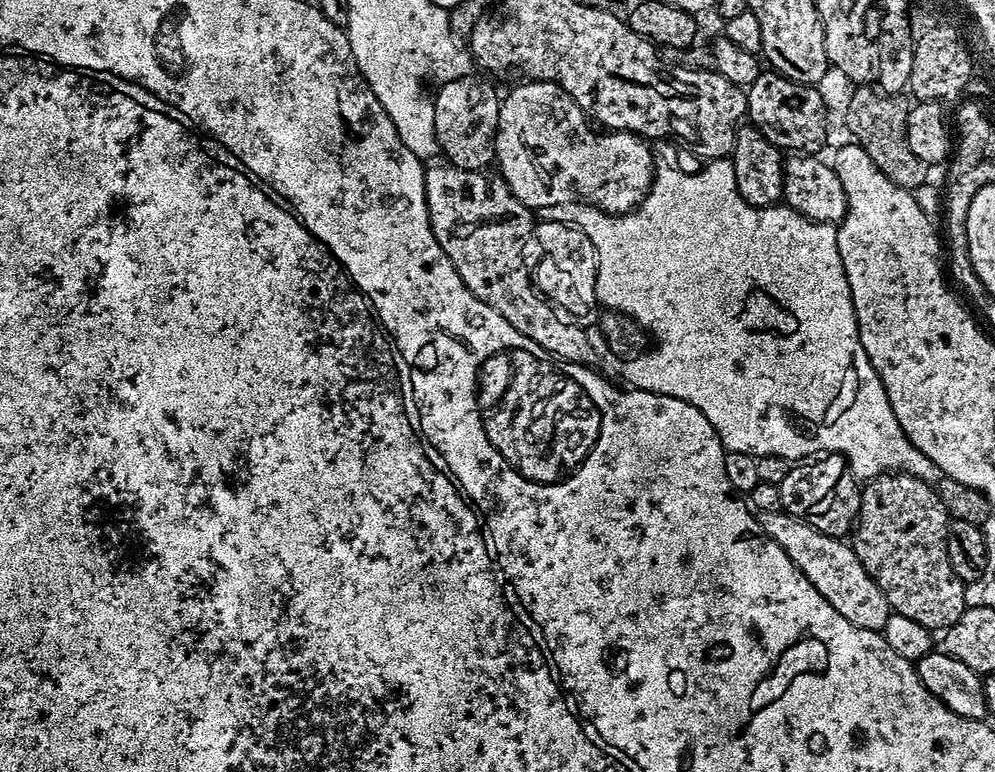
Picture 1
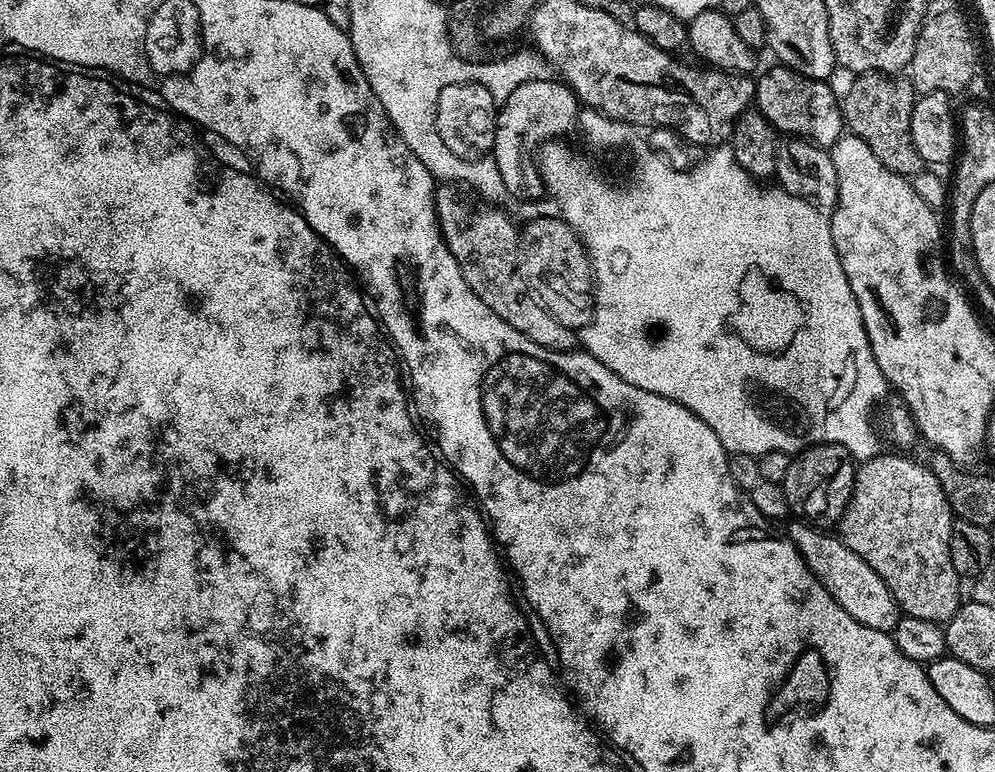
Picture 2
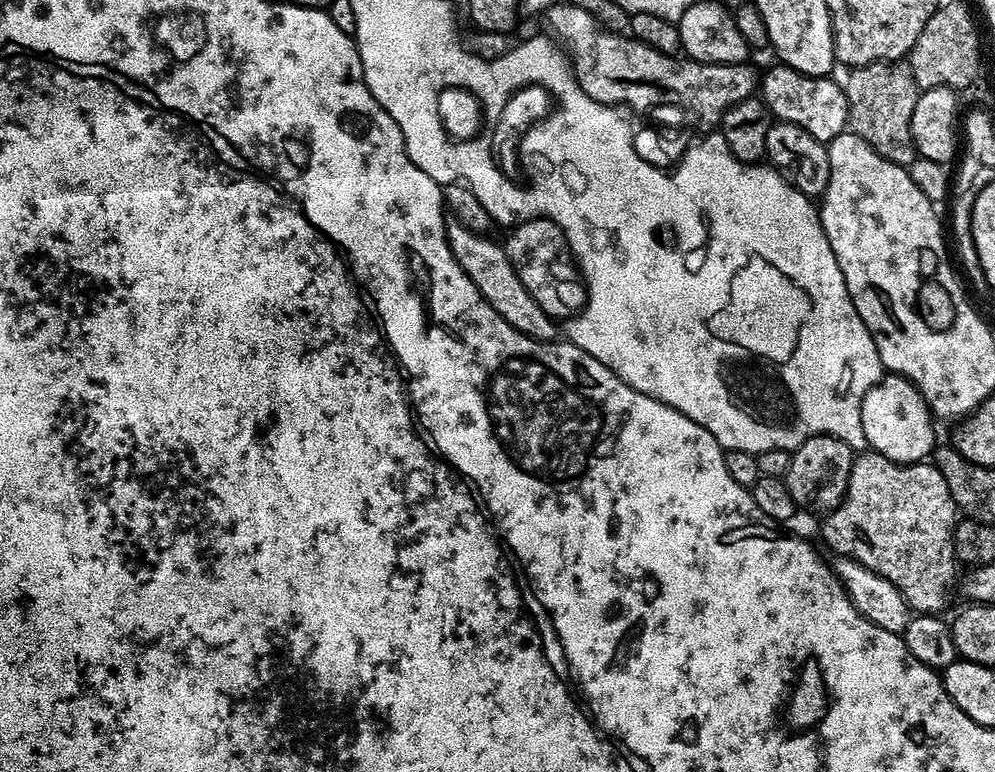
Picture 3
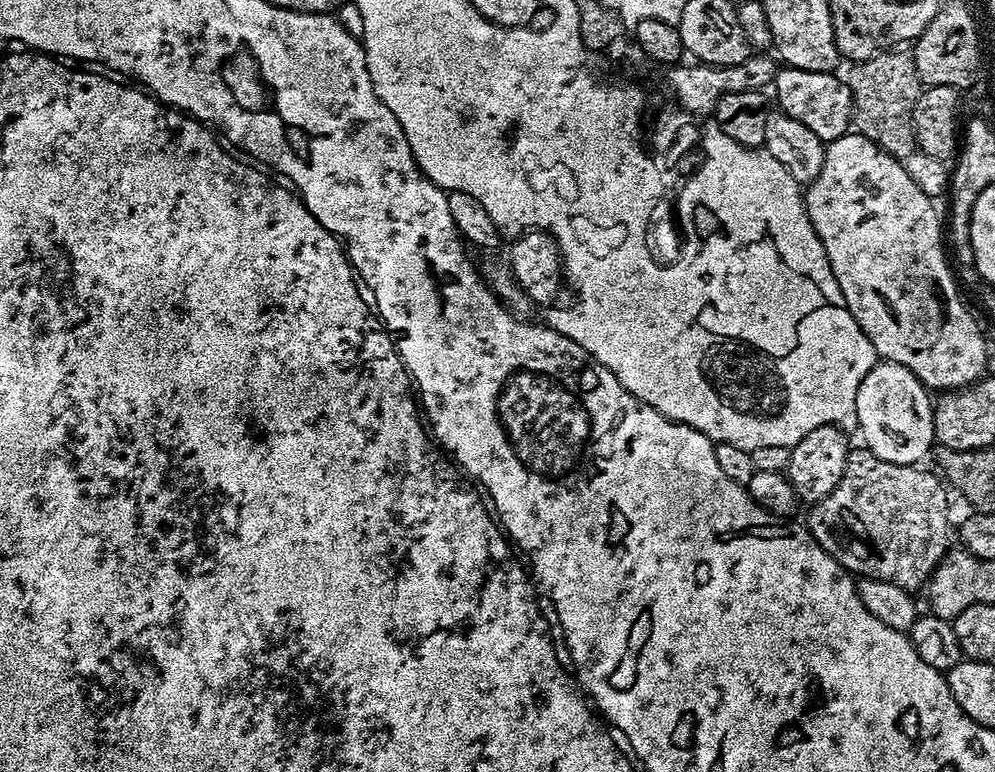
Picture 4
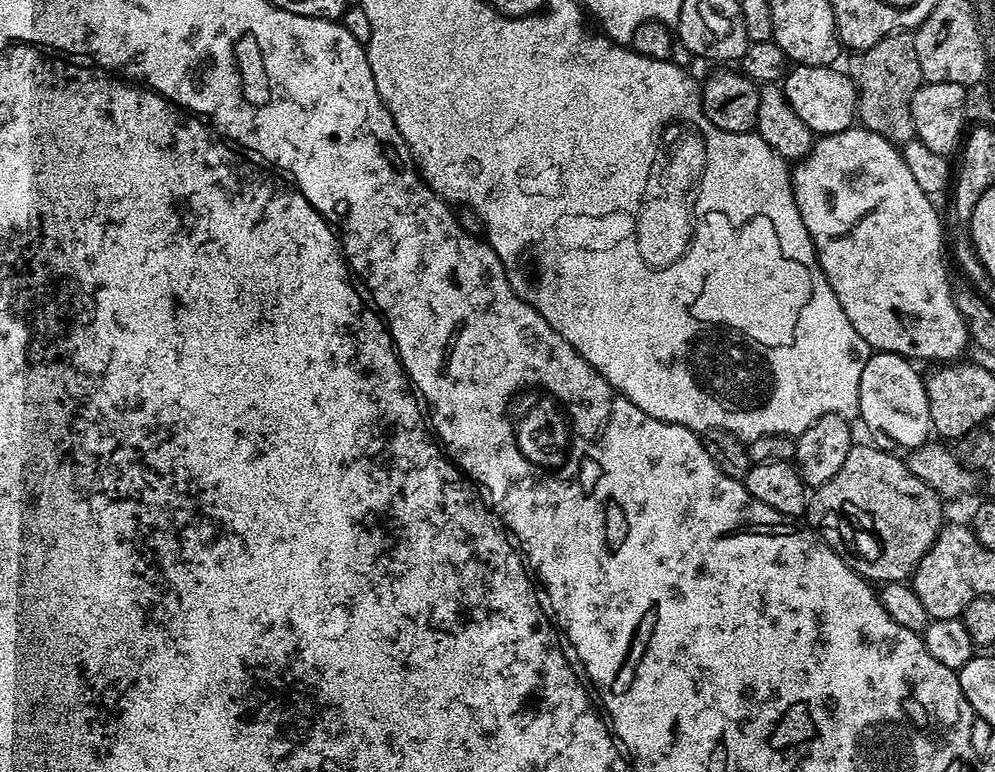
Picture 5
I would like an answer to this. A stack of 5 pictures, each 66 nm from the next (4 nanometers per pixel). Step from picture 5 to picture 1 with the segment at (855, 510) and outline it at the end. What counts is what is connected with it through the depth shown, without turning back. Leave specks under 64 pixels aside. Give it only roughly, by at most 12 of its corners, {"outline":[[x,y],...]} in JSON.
{"outline":[[863,485],[850,536],[893,612],[933,630],[965,610],[939,492]]}

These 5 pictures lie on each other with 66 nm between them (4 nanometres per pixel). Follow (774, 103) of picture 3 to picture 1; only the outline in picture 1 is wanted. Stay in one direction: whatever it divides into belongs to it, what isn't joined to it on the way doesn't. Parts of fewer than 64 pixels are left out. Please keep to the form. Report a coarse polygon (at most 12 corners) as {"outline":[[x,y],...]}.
{"outline":[[764,70],[747,119],[776,148],[816,154],[827,108],[816,86]]}

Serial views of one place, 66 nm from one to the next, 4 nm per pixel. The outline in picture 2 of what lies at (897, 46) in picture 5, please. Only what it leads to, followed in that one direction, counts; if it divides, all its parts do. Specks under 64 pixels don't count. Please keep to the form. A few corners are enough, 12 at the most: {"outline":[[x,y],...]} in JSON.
{"outline":[[857,75],[842,97],[847,131],[886,170],[926,168],[910,118],[911,79]]}

